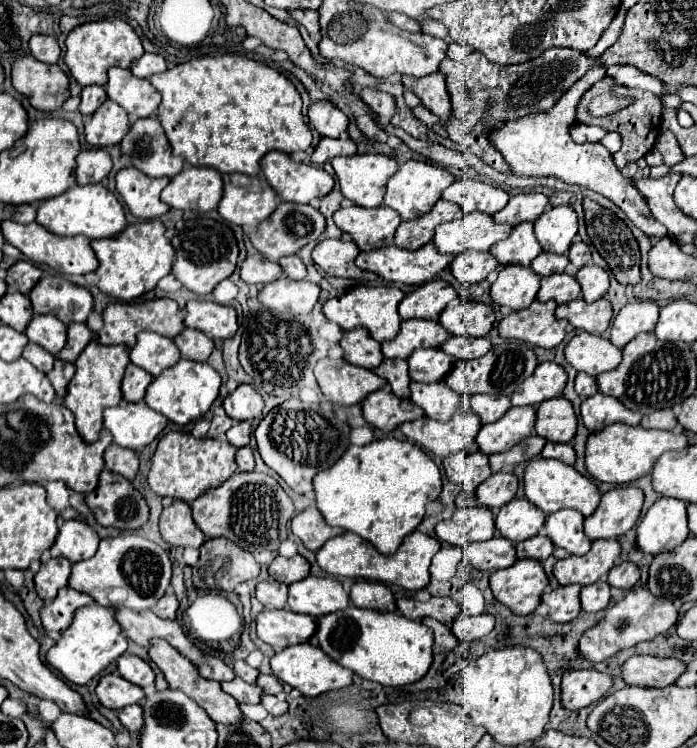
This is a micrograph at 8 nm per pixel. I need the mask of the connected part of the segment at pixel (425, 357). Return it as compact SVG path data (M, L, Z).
M418 348L410 358L410 378L414 382L440 382L452 370L456 358L440 348Z

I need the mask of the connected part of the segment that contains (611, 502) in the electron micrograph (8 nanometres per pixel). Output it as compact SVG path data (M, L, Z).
M620 486L602 496L600 506L584 518L584 532L590 540L618 538L628 532L642 510L644 492L634 486Z

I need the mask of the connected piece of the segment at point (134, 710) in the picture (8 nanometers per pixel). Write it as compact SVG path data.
M132 704L132 706L118 710L118 720L126 730L138 732L142 728L142 708L140 708L140 704Z

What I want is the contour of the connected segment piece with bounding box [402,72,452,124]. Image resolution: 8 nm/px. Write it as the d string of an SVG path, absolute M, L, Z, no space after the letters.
M442 72L424 76L424 78L410 78L402 76L402 84L406 90L414 92L420 98L420 104L428 108L432 114L440 118L440 124L446 124L450 118L450 96L446 90L446 80Z

